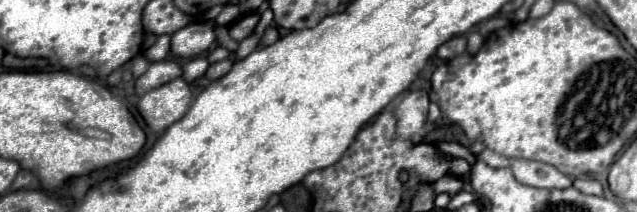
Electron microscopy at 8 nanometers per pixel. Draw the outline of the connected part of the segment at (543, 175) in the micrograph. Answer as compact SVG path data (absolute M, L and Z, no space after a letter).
M513 160L511 162L513 176L527 186L535 188L571 188L573 180L559 172L557 168L551 168L551 164L539 164L535 160Z

